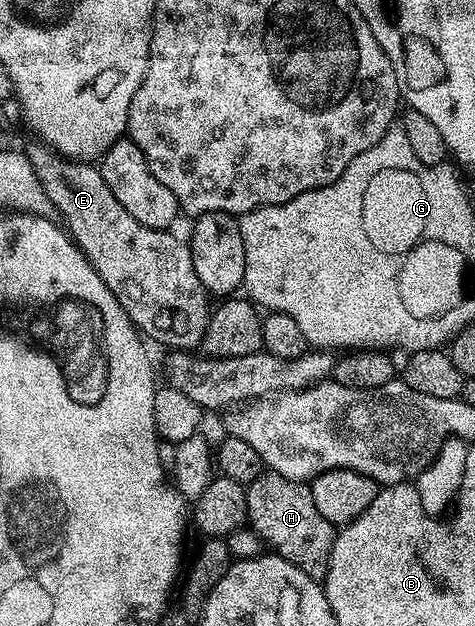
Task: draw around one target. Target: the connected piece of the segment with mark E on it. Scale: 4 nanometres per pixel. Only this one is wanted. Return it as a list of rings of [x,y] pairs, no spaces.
[[[44,142],[36,143],[24,145],[23,148],[26,158],[31,162],[31,170],[35,170],[35,178],[39,178],[47,198],[53,204],[53,212],[61,215],[60,223],[89,260],[95,274],[103,278],[107,290],[115,294],[119,306],[123,306],[123,310],[129,315],[129,321],[137,327],[142,337],[150,341],[153,339],[157,344],[177,348],[173,350],[196,349],[204,338],[204,331],[207,330],[211,300],[199,282],[199,274],[195,274],[193,253],[189,251],[188,243],[184,239],[172,236],[172,231],[135,222],[135,218],[131,218],[131,214],[127,214],[127,210],[123,210],[123,206],[115,202],[115,194],[111,194],[107,182],[103,182],[100,167],[62,156]]]

